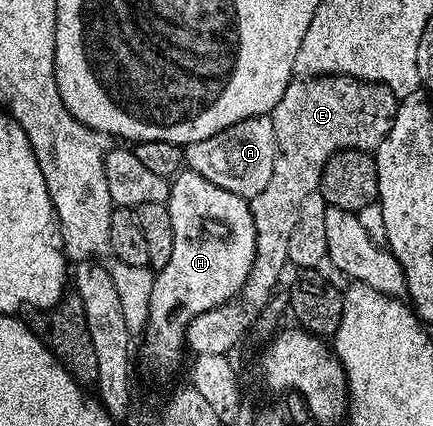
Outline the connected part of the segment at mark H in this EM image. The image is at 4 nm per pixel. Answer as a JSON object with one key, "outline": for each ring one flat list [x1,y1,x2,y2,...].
{"outline":[[185,168,171,179,166,205,170,224,174,224,174,249,166,268,155,271,153,292,158,298,168,298,170,312,172,306,180,306,181,312,190,308,202,311,233,301,246,284,256,259,256,233,249,199,226,192,226,188,218,188,218,184,210,184,210,180,202,180,198,172]]}

